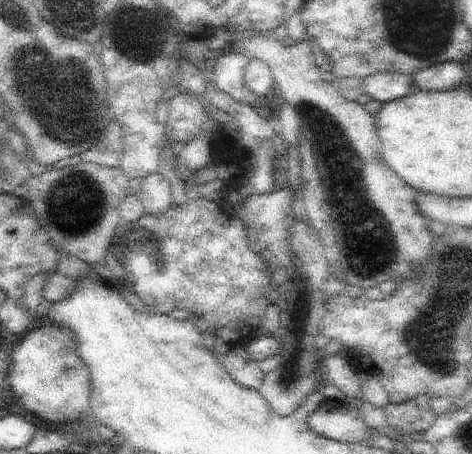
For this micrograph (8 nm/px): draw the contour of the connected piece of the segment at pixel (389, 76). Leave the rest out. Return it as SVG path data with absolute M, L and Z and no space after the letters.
M376 72L363 80L364 93L382 105L417 91L412 75L402 72Z

